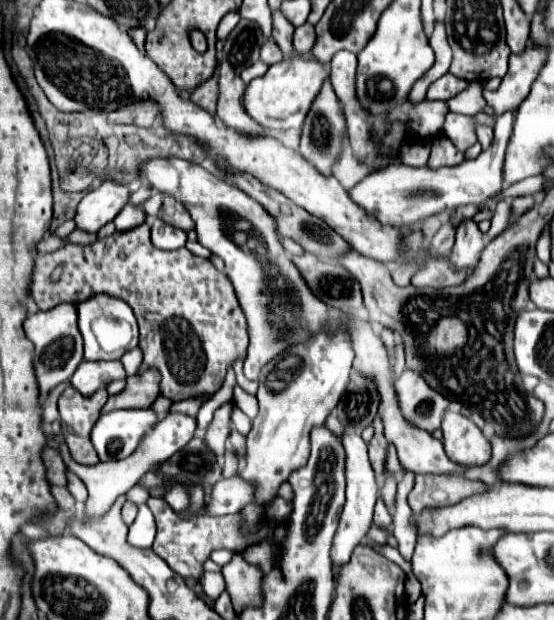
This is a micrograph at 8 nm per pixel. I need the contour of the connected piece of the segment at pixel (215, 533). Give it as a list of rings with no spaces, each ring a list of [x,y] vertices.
[[[148,500],[148,506],[156,518],[156,526],[158,526],[158,534],[156,534],[156,542],[154,542],[154,552],[166,560],[166,564],[180,574],[184,580],[194,578],[200,580],[202,572],[204,572],[204,562],[210,558],[210,554],[214,550],[228,549],[232,551],[243,551],[254,542],[262,542],[268,534],[268,528],[262,524],[260,530],[256,534],[246,532],[242,528],[242,518],[240,514],[230,514],[220,517],[198,516],[198,518],[190,518],[184,520],[180,518],[164,500]]]

